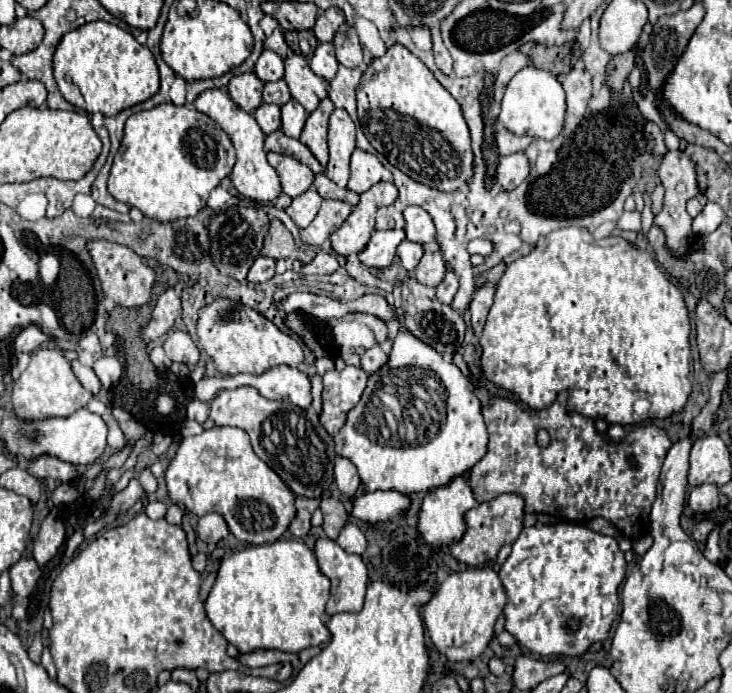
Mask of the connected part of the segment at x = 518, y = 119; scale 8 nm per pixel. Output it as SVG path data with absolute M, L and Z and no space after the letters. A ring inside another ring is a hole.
M534 66L522 68L506 86L502 98L502 112L498 122L516 136L528 134L534 138L554 140L564 128L564 114L566 114L566 92L558 78L546 70L538 70Z

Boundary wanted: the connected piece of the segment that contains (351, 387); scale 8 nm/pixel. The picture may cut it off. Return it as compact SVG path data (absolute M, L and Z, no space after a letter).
M346 366L344 370L330 370L324 374L324 408L320 422L330 434L336 434L342 428L348 410L358 404L366 380L368 374L358 366Z

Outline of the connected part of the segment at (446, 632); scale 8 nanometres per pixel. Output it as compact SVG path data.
M468 568L450 574L434 590L428 604L422 606L422 620L426 624L432 644L452 662L472 662L488 646L494 636L496 618L506 606L506 592L498 574L492 568Z

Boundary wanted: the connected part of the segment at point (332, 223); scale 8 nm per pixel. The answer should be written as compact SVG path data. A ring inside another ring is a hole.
M324 200L320 212L310 222L310 226L300 230L302 242L310 246L320 246L348 218L350 212L352 212L352 206L344 200Z

